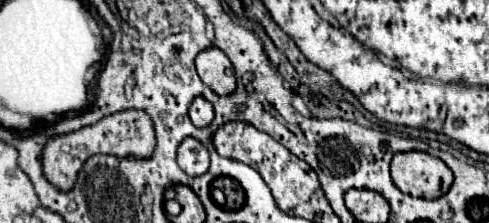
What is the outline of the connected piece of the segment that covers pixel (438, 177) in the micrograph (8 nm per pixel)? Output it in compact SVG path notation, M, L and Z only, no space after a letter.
M398 152L392 158L392 180L410 196L434 200L452 186L452 170L428 152Z

